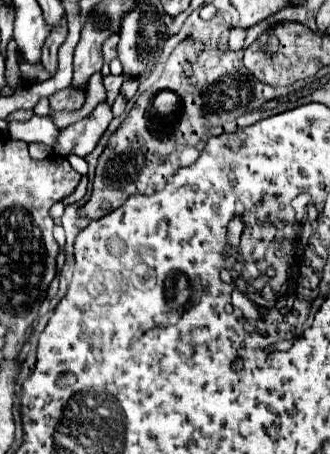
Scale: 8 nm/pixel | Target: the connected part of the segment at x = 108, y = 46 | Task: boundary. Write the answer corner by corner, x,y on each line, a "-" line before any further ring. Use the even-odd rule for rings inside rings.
111,33
109,39
103,43
103,59
105,59
105,63
109,63
111,59
115,59
117,43
119,43
119,35
117,33

